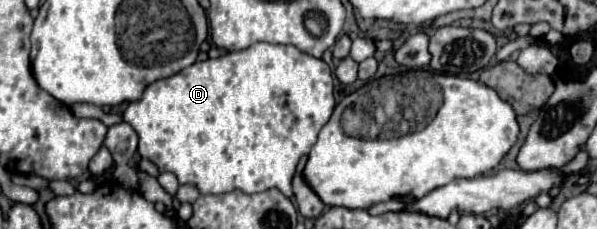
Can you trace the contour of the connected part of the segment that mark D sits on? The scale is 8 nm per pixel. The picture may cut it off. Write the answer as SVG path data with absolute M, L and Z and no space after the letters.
M257 42L245 50L239 52L229 52L221 58L215 60L205 60L205 62L195 62L189 68L183 68L179 74L165 78L165 80L157 80L153 84L149 84L143 92L143 98L137 102L131 102L127 106L127 110L123 112L123 120L127 124L133 126L133 130L139 134L139 154L147 160L151 160L153 164L157 164L159 172L173 172L181 184L195 184L199 188L201 194L223 194L223 192L231 192L231 190L243 190L247 194L255 194L255 192L263 192L269 188L277 188L281 190L287 198L293 196L291 190L291 182L297 170L297 164L301 160L301 156L305 156L311 146L317 142L317 134L319 130L327 124L331 112L335 108L335 100L333 100L333 76L329 66L319 60L313 58L305 52L301 52L295 46L281 46L281 44L269 44L269 42Z

